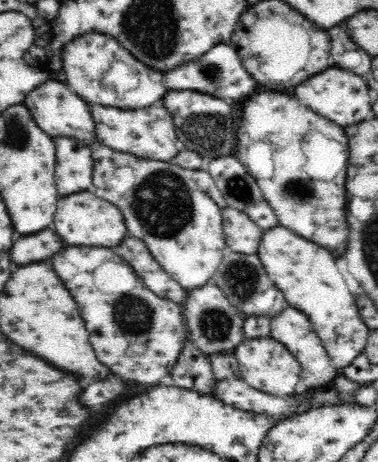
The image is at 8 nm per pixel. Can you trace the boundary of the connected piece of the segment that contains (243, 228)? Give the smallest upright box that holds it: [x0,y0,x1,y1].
[222,206,264,255]

